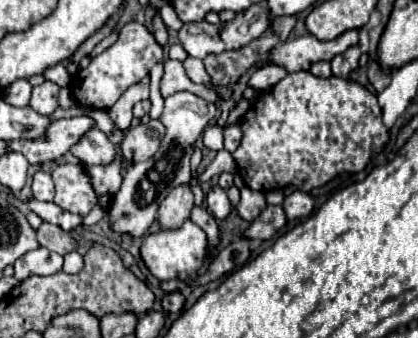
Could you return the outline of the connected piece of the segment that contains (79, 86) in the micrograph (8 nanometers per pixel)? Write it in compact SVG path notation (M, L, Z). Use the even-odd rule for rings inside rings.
M131 21L125 27L121 27L119 37L111 47L107 47L103 53L91 59L87 69L75 73L73 95L87 109L109 109L127 91L129 85L139 83L149 73L149 69L161 61L163 61L161 45L155 41L155 37L147 31L145 25Z

